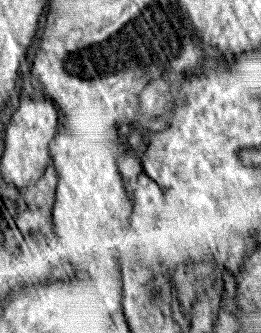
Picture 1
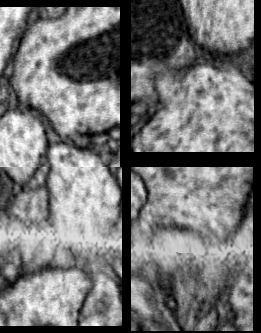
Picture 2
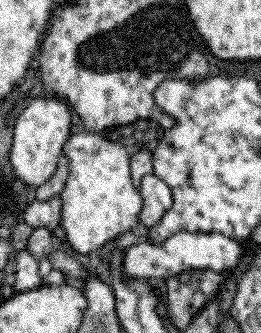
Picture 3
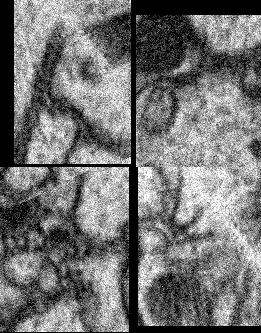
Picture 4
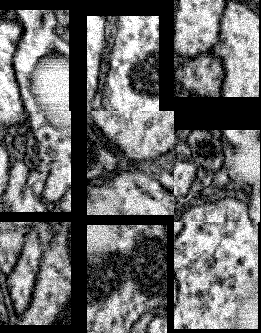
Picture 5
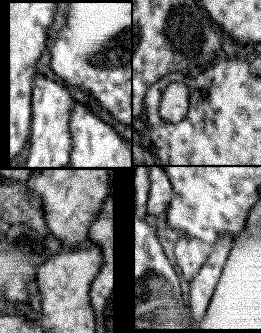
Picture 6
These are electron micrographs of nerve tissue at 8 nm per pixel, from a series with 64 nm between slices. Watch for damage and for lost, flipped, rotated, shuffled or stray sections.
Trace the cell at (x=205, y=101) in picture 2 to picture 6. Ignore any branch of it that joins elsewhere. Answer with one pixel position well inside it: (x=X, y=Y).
(x=231, y=142)

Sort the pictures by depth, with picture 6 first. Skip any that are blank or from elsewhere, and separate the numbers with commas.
6, 5, 4, 1, 3, 2

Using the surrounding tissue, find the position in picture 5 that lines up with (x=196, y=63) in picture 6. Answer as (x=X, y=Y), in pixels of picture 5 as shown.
(x=92, y=173)

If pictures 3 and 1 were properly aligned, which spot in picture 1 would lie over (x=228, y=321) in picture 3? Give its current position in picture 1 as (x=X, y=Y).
(x=230, y=318)

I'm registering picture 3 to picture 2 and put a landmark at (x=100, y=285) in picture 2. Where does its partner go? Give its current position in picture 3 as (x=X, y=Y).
(x=98, y=303)

